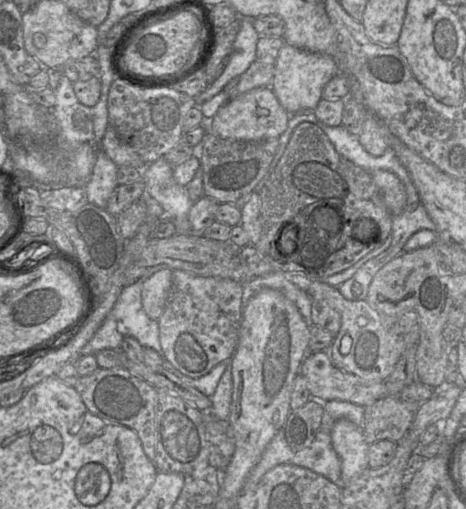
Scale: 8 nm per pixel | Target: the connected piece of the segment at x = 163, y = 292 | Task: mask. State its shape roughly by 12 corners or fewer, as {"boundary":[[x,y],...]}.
{"boundary":[[172,270],[148,278],[142,288],[145,313],[162,316],[172,285]]}

